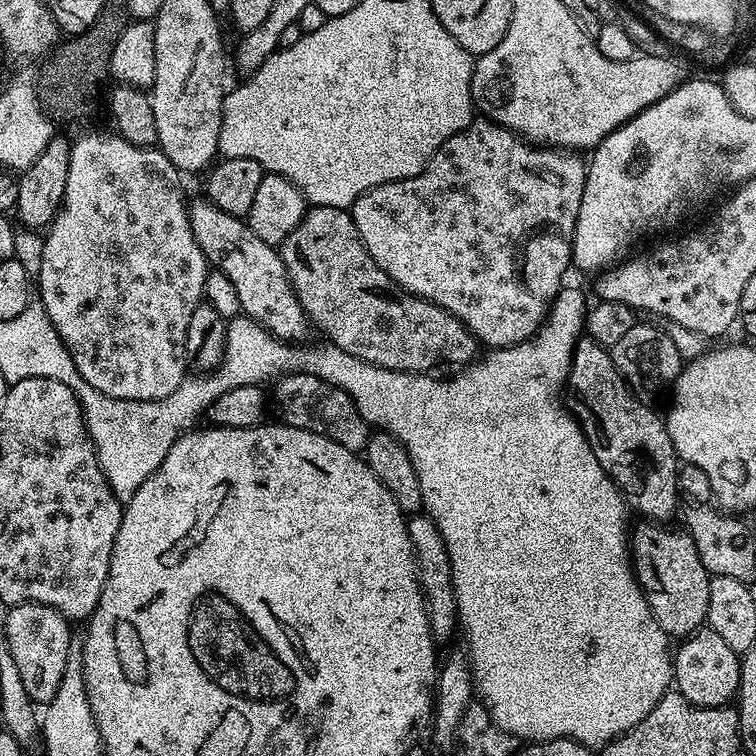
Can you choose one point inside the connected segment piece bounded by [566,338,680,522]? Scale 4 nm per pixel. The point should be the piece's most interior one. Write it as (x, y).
(631, 440)

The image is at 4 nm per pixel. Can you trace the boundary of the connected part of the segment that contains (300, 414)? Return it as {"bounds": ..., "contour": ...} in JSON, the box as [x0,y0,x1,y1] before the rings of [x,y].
{"bounds":[274,372,370,454],"contour":[[[290,372],[275,381],[276,396],[274,392],[274,404],[280,407],[283,423],[301,428],[302,430],[310,430],[314,434],[322,434],[326,438],[330,438],[334,442],[338,442],[338,446],[346,446],[346,450],[357,454],[363,453],[364,448],[368,445],[370,435],[370,425],[364,421],[362,414],[358,414],[358,406],[354,406],[354,402],[350,398],[350,394],[346,394],[346,390],[338,390],[338,386],[326,383],[322,378],[311,376],[305,372]]]}

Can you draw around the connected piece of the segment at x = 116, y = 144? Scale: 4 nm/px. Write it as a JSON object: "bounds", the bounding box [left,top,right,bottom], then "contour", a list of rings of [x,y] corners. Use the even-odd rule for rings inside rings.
{"bounds":[38,131,210,400],"contour":[[[115,131],[88,132],[71,141],[70,170],[66,173],[66,190],[56,217],[46,229],[42,262],[38,273],[38,302],[50,314],[50,322],[60,335],[60,341],[74,358],[74,366],[94,390],[102,390],[110,398],[123,400],[161,400],[166,394],[174,394],[186,375],[184,347],[186,346],[186,326],[190,326],[190,314],[202,303],[204,283],[210,273],[208,259],[202,254],[198,242],[194,242],[194,230],[190,230],[188,204],[184,200],[184,188],[180,185],[182,173],[166,158],[159,147],[139,148],[126,142]]]}

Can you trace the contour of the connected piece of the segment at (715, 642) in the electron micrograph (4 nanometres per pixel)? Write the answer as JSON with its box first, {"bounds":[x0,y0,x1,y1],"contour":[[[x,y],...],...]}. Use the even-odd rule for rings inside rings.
{"bounds":[674,626,741,708],"contour":[[[707,626],[692,633],[683,641],[684,644],[674,652],[674,688],[683,694],[691,704],[703,708],[722,708],[728,700],[740,690],[741,657],[718,634]]]}

